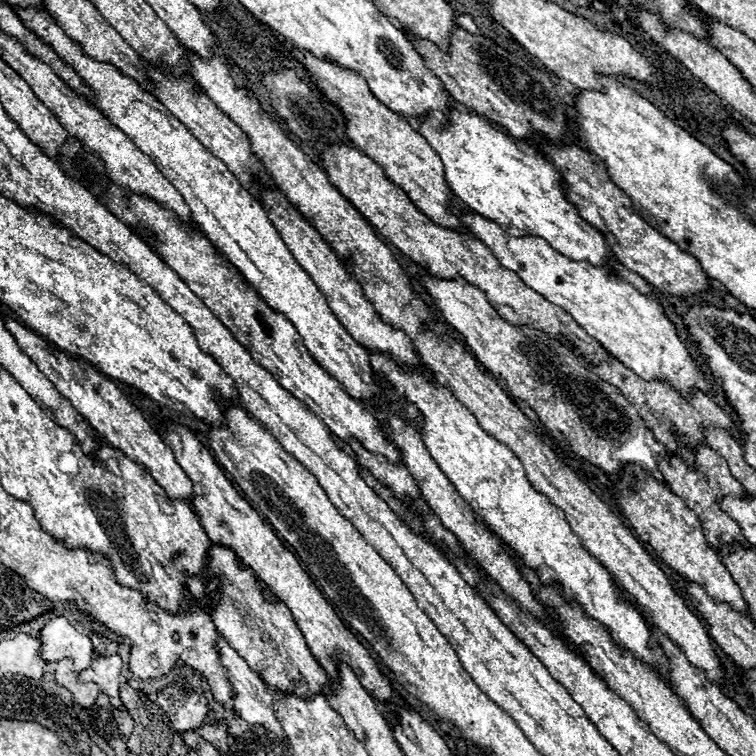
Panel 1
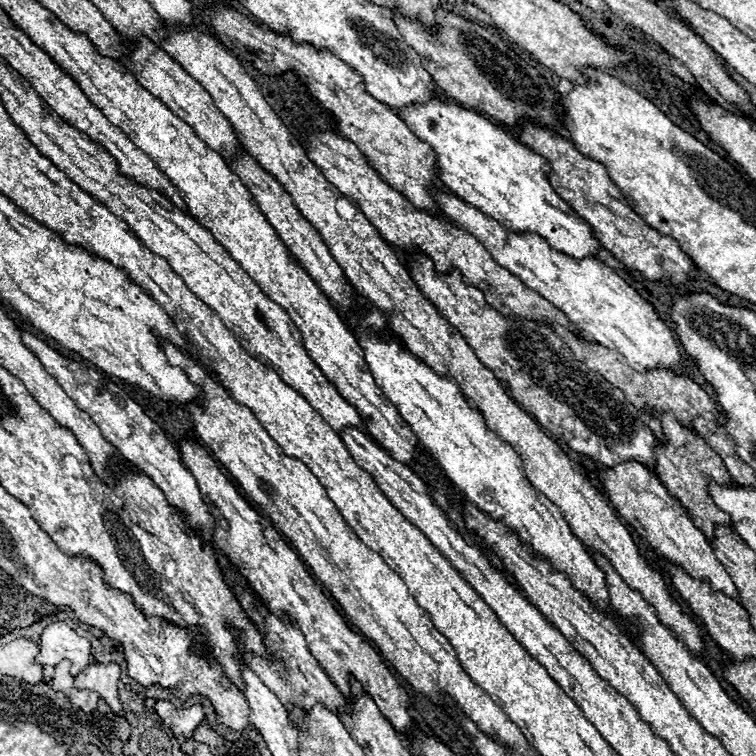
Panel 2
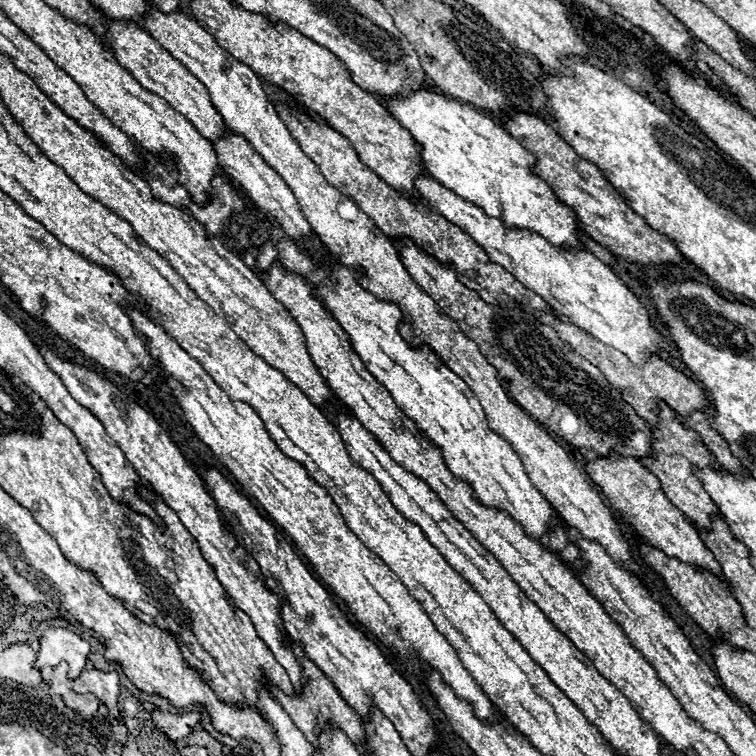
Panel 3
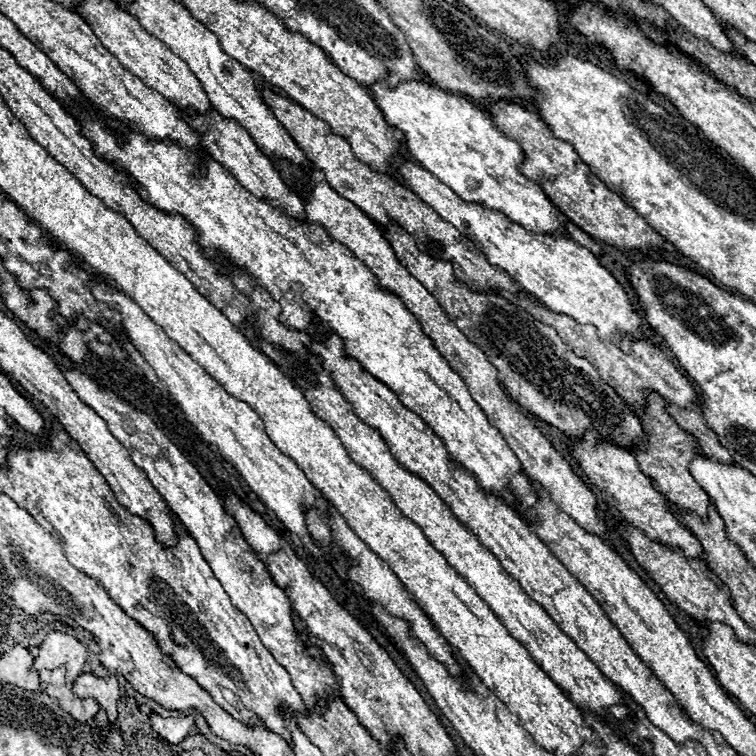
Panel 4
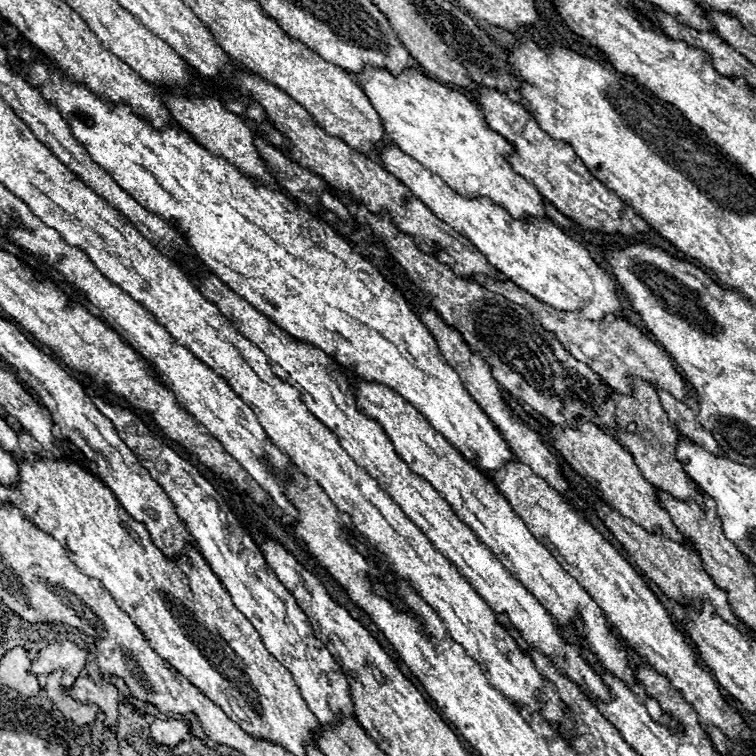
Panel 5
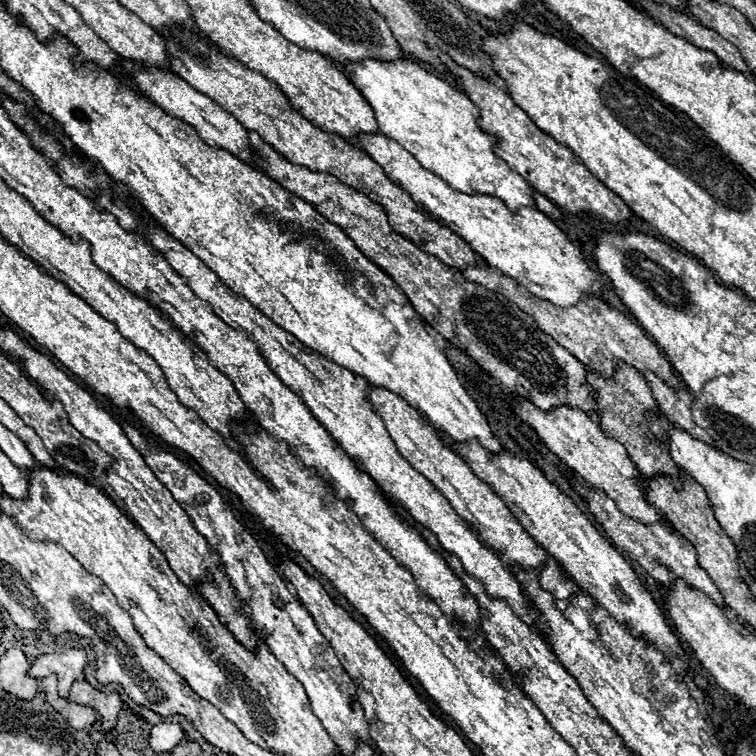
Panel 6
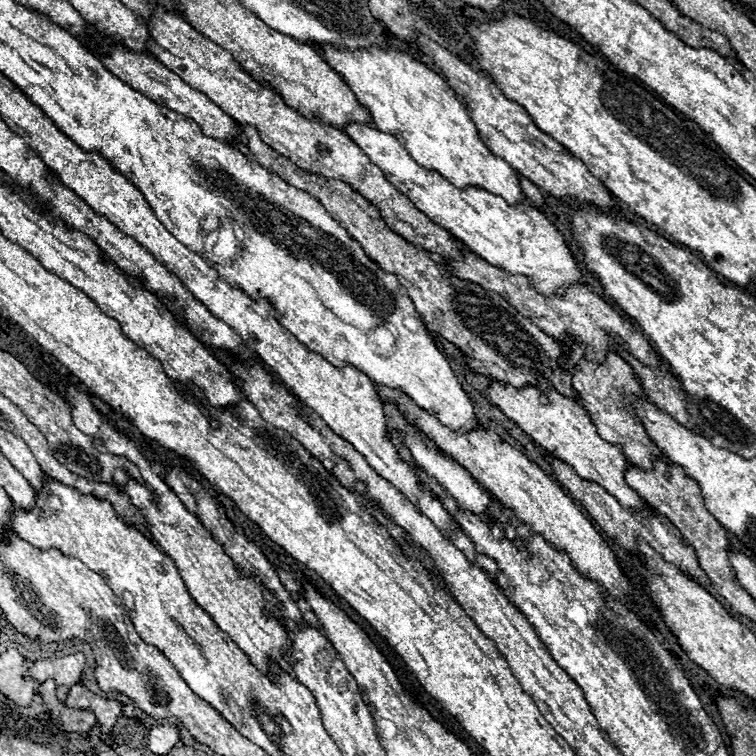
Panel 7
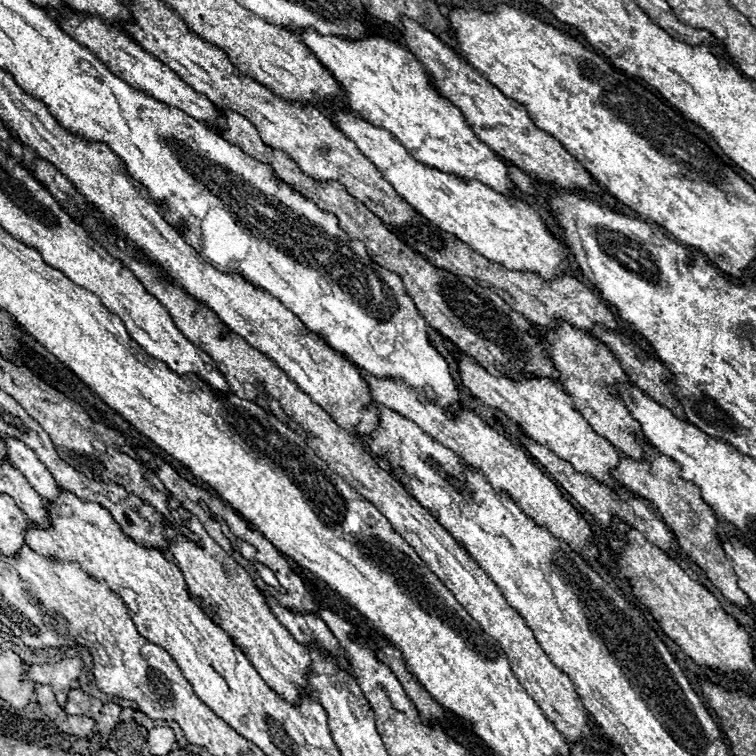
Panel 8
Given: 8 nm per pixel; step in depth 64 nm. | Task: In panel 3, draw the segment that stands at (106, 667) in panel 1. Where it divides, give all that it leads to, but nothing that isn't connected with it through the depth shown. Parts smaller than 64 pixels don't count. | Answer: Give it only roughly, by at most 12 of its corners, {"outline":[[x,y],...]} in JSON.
{"outline":[[84,670],[72,690],[94,692],[112,718],[120,716],[118,672]]}

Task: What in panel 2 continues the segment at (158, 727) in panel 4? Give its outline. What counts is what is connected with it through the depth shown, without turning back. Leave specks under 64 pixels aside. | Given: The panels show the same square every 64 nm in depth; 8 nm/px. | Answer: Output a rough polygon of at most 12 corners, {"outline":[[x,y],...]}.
{"outline":[[172,702],[154,704],[160,720],[176,738],[190,738],[204,718],[200,704],[174,708]]}

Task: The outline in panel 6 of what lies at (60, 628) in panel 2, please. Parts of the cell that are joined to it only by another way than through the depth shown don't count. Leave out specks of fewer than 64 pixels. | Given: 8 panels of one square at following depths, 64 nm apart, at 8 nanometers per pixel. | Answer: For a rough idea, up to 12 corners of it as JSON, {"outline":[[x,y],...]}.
{"outline":[[84,650],[38,656],[28,674],[58,676],[60,696],[82,680]]}

